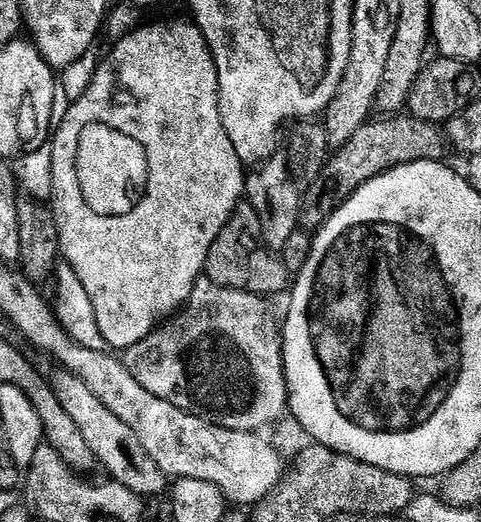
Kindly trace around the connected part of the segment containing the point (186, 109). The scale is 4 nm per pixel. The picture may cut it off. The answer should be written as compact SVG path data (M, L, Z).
M190 20L162 22L159 26L143 25L128 36L119 39L114 46L114 51L99 64L90 87L79 96L78 103L67 112L66 119L63 122L61 119L57 123L52 134L54 155L48 158L48 162L53 173L52 203L58 213L61 253L65 260L78 265L76 275L80 276L82 284L87 288L88 296L91 297L96 322L99 324L100 332L103 333L107 347L125 352L131 346L140 344L144 336L157 330L167 318L177 314L186 305L186 301L192 296L194 285L198 283L199 278L203 277L207 269L209 250L233 216L238 203L243 201L247 171L220 116L219 70L216 68L212 46L206 39L206 31Z

